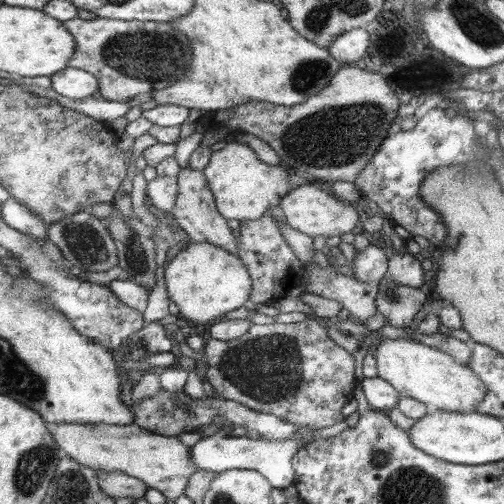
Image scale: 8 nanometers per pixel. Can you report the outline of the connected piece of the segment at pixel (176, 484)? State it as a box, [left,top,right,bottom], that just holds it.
[48,422,198,501]

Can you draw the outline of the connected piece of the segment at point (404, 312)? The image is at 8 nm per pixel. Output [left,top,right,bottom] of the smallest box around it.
[375,271,426,327]

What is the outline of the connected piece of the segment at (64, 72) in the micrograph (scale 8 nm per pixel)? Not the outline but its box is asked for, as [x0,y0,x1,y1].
[49,66,99,100]

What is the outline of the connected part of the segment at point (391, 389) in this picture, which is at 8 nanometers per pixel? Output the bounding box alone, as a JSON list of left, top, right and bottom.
[360,377,402,412]

